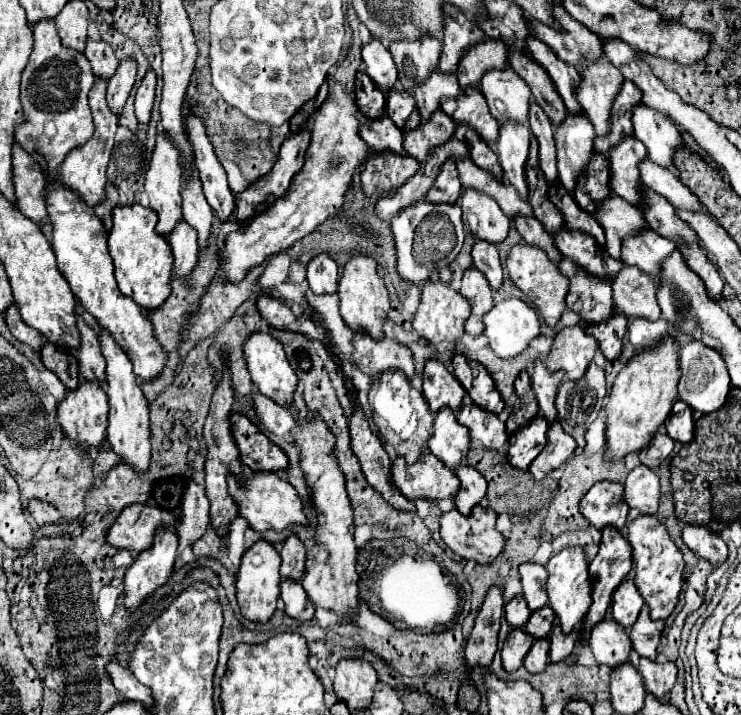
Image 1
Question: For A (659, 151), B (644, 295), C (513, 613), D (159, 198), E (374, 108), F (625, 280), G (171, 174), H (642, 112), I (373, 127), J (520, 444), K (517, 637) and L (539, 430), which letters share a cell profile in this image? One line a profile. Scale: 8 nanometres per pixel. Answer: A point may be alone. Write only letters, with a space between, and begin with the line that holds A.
A H
B F
C
D G
E
I
J L
K

